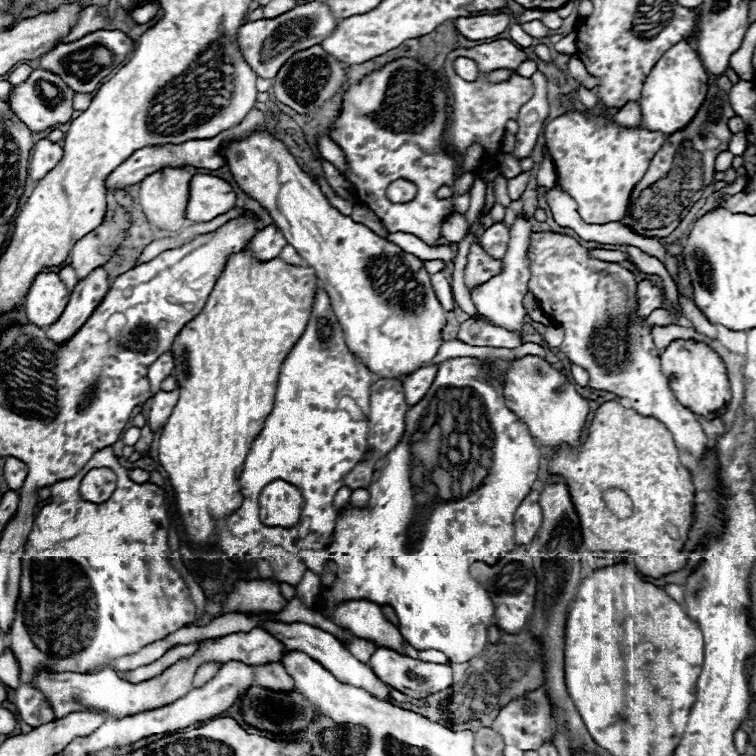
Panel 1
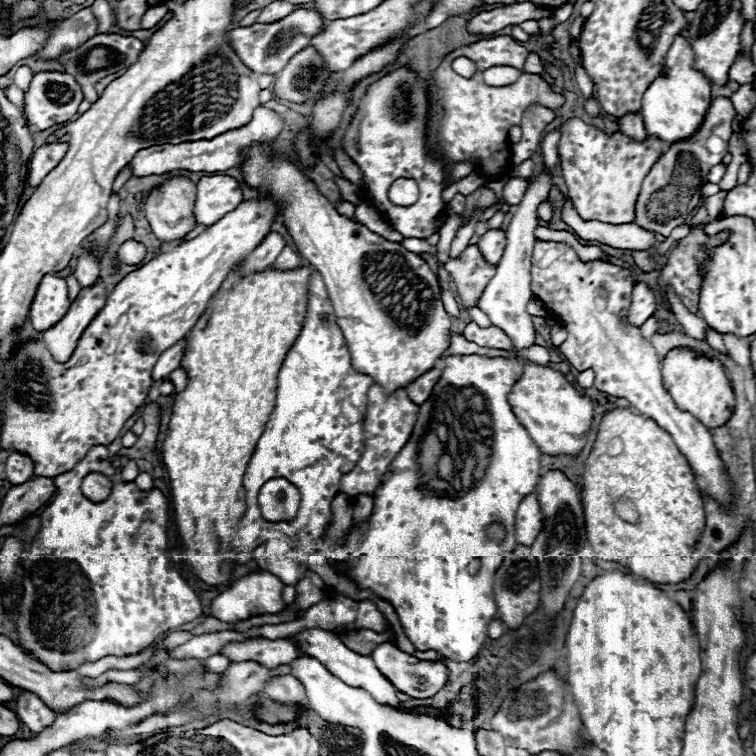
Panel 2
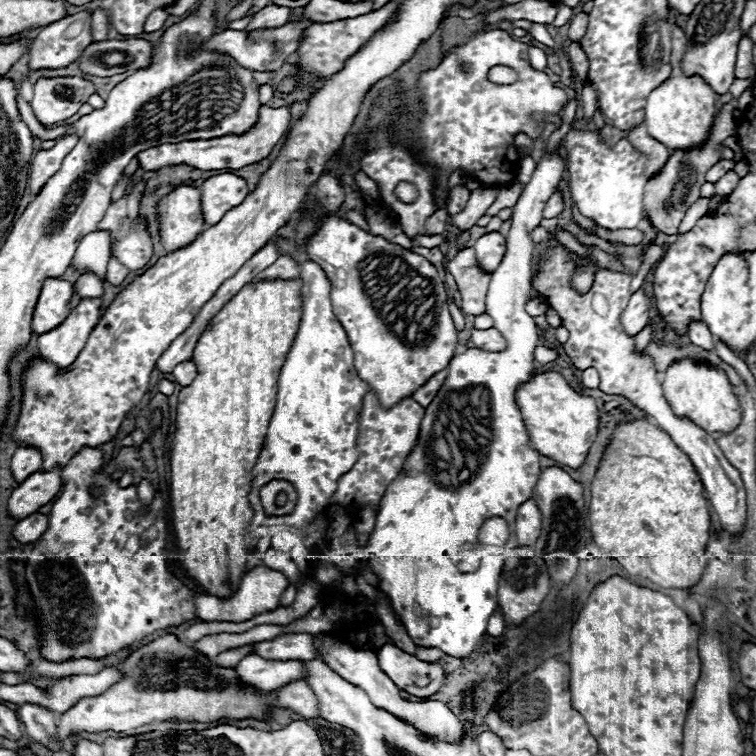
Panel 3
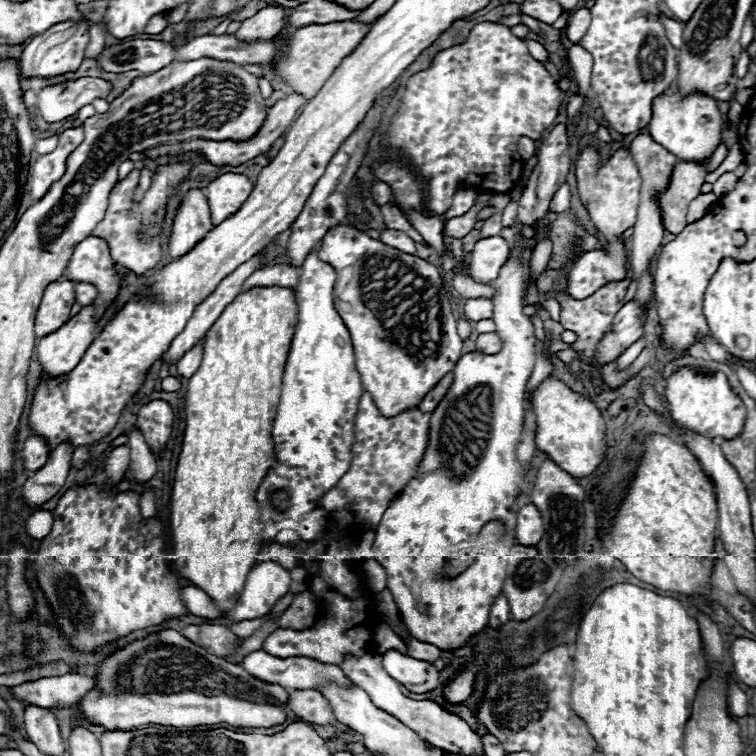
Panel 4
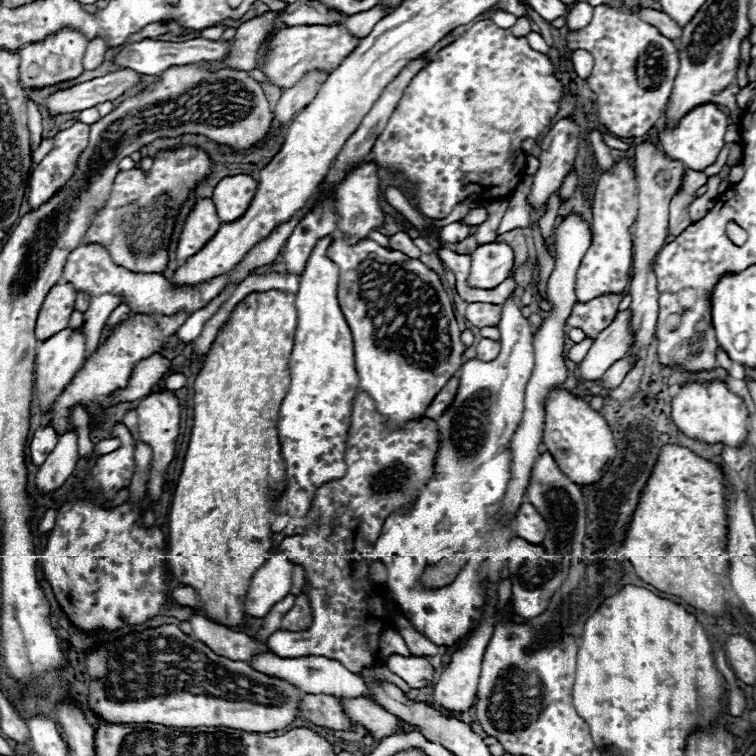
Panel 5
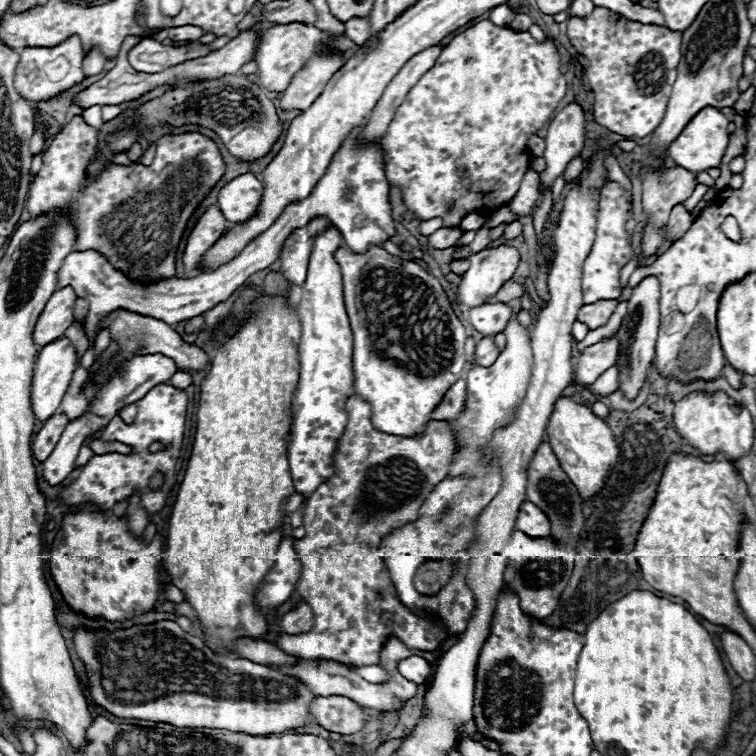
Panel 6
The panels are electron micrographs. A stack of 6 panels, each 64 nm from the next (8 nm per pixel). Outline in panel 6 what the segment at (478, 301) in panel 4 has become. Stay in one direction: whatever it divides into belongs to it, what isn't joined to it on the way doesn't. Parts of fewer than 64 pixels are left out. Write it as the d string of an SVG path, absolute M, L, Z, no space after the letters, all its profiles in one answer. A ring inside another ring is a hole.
M482 304L476 308L470 308L470 324L484 336L490 336L490 334L502 332L510 314L512 314L510 308L494 308L490 304Z

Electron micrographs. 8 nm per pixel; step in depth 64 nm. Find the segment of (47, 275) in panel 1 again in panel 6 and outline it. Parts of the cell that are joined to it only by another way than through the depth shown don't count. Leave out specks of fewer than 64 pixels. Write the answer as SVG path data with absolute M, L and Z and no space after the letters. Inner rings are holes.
M70 286L58 288L46 302L36 326L34 326L34 342L44 346L56 338L60 338L66 328L72 324L72 308L76 302L76 292Z

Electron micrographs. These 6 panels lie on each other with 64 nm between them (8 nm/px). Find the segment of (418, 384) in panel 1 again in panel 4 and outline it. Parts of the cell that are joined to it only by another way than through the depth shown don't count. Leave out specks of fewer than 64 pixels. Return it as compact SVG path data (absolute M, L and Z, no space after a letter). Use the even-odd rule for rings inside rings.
M448 372L448 374L446 374L446 376L444 376L444 378L442 378L442 380L428 392L422 400L420 400L420 410L422 410L422 412L432 412L432 410L436 408L438 400L442 400L442 396L446 394L446 390L450 388L452 378L454 378L454 376Z

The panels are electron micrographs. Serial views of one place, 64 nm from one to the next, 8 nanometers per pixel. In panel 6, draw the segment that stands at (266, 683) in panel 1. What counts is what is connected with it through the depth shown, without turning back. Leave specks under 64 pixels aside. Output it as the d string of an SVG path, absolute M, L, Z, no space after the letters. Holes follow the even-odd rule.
M316 696L310 704L310 716L322 728L340 734L354 734L368 722L356 702L346 696Z

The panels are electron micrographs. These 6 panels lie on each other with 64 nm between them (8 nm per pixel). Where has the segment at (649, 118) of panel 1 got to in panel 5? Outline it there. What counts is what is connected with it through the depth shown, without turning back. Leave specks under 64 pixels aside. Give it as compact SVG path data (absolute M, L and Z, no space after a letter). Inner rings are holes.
M646 8L642 12L642 18L650 24L654 24L666 38L670 38L672 42L678 42L678 38L682 36L682 28L670 18L666 16L664 12L658 12L658 10L652 10L652 8ZM706 102L706 104L700 104L700 106L692 108L688 114L684 114L672 130L662 126L662 124L656 124L656 134L658 134L658 140L664 148L664 152L670 158L682 160L692 170L704 170L706 166L710 166L716 160L720 148L724 146L726 126L728 126L726 114L722 114L716 104Z

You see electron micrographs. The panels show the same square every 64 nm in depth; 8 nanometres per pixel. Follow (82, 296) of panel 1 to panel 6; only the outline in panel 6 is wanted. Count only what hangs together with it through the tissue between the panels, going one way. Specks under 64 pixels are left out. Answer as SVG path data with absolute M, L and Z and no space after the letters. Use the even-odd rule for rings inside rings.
M66 336L40 348L36 366L34 366L34 380L32 380L32 412L38 420L48 420L58 410L58 406L72 382L72 374L74 374L76 366L78 366L78 354L76 354L74 344Z

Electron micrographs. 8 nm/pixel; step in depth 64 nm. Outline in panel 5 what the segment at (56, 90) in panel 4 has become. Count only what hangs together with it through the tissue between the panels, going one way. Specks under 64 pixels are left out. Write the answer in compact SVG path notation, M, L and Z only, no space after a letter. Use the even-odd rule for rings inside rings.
M116 70L108 76L86 80L82 84L76 84L72 88L58 90L46 98L46 110L52 118L80 112L84 108L96 106L100 102L108 102L118 98L126 88L138 84L138 74L134 70Z

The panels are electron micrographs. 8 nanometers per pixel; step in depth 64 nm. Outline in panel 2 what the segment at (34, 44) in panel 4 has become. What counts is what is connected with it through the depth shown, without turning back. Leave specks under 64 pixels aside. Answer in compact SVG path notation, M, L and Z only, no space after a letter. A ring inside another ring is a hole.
M80 10L74 16L66 18L50 36L48 44L44 46L38 56L42 60L56 58L64 48L78 48L78 44L86 42L98 30L98 20L94 18L92 10Z

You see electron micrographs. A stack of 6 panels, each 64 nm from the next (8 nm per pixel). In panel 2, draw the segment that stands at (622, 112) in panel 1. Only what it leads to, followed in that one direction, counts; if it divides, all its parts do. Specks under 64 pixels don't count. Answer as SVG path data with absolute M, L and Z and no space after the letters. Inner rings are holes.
M626 114L618 120L618 126L624 134L636 138L636 140L642 140L646 136L646 130L644 130L644 122L642 122L642 116L640 114Z

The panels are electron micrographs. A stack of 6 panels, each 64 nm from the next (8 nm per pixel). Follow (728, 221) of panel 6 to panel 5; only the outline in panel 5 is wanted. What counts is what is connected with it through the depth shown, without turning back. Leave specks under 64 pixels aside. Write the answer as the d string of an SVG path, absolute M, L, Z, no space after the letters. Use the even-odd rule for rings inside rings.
M729 222L726 226L726 233L730 240L737 246L742 246L747 240L747 233L734 222Z

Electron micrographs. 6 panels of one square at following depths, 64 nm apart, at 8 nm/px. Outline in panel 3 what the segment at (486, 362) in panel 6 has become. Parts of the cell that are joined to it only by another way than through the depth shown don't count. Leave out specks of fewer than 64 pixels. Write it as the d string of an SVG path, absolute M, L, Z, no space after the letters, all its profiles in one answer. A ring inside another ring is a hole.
M472 328L470 334L472 334L470 340L480 350L486 350L486 352L502 352L506 348L506 340L504 340L504 336L496 328L488 328L488 330Z

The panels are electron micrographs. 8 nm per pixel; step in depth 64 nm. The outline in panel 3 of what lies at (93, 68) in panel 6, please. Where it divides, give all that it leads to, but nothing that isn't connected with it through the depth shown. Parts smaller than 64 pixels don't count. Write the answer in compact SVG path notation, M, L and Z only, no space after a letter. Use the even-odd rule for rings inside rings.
M98 8L92 12L92 34L94 34L94 40L104 40L108 36L108 28L110 28L110 22L108 22L108 14L106 10Z

